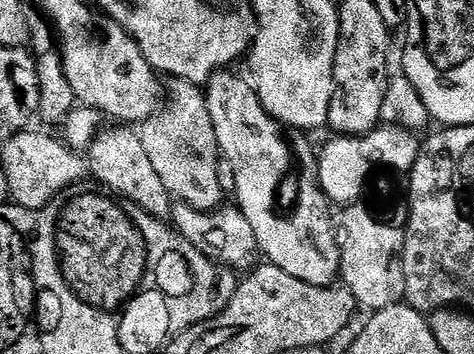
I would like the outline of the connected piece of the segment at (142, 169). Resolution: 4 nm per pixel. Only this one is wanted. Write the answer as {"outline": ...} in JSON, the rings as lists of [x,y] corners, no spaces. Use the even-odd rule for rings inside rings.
{"outline":[[[116,124],[113,130],[101,129],[96,135],[86,154],[86,162],[90,174],[97,178],[113,195],[127,200],[133,207],[145,210],[161,220],[170,214],[170,195],[168,189],[158,180],[158,172],[154,172],[154,164],[150,164],[150,156],[146,156],[146,144],[135,129],[124,124]],[[124,197],[124,198],[123,198]],[[132,202],[133,203],[132,203]]]}

